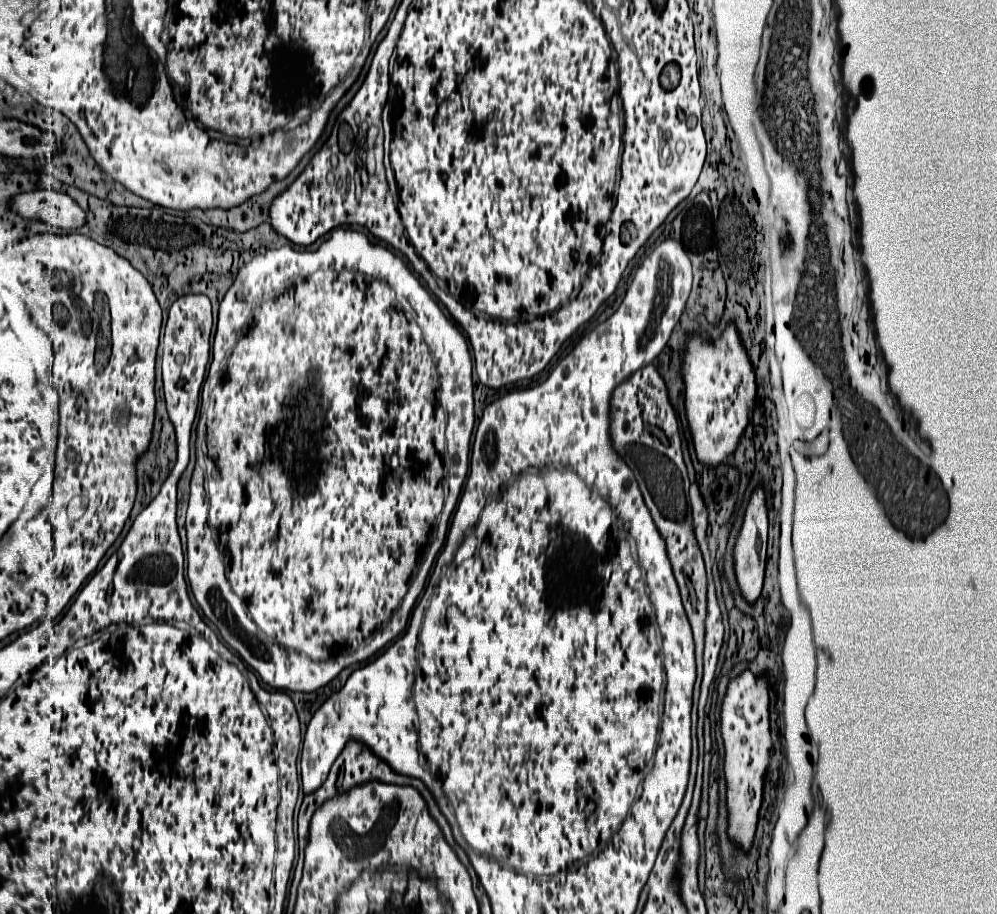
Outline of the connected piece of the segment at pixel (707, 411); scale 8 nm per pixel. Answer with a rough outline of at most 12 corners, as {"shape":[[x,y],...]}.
{"shape":[[730,323],[692,337],[682,375],[698,459],[736,449],[756,395]]}

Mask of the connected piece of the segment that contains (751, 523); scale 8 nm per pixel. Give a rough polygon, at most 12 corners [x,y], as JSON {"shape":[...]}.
{"shape":[[756,489],[733,553],[746,599],[762,589],[768,513]]}

